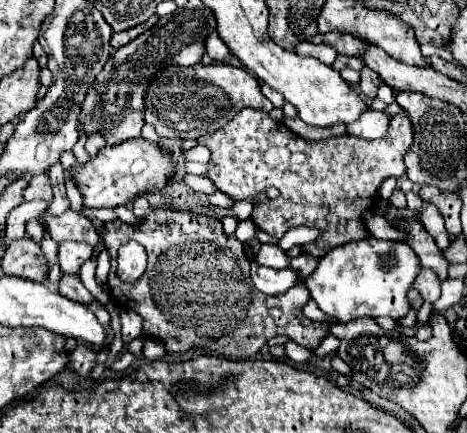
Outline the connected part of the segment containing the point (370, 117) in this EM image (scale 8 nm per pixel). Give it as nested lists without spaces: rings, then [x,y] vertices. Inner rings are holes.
[[[367,111],[365,115],[361,115],[359,123],[353,123],[347,127],[347,133],[357,135],[361,139],[381,139],[383,133],[387,133],[391,115],[387,115],[385,111]]]

